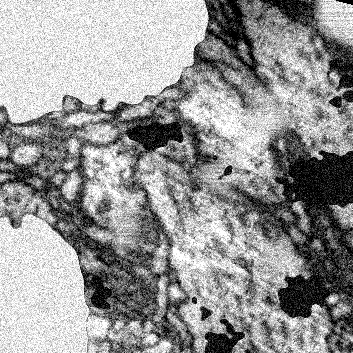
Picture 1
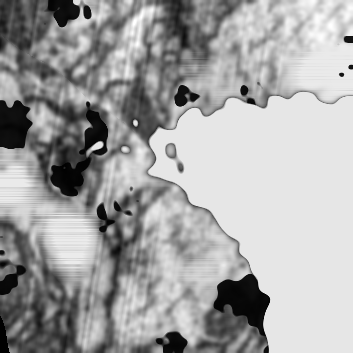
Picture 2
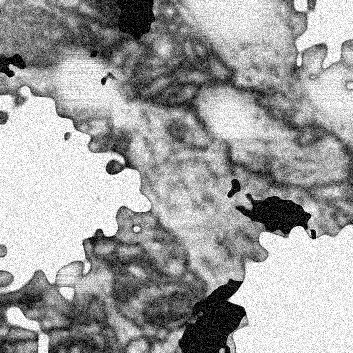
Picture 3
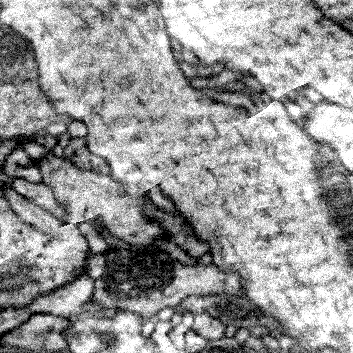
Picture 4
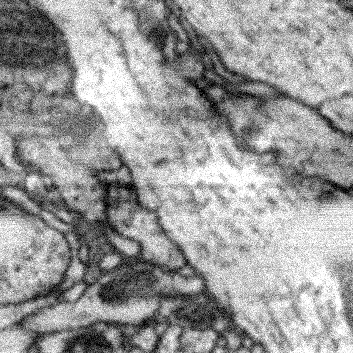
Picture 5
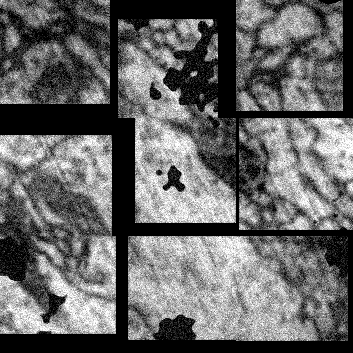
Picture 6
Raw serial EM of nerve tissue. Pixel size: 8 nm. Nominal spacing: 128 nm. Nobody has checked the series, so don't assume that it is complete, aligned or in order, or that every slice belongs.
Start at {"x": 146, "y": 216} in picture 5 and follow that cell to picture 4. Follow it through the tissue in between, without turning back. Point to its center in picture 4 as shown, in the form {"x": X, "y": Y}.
{"x": 181, "y": 231}

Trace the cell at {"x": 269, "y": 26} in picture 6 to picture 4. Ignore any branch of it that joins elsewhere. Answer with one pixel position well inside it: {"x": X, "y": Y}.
{"x": 43, "y": 333}

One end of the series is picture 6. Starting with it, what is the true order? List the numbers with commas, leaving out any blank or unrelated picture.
6, 2, 4, 5, 3, 1

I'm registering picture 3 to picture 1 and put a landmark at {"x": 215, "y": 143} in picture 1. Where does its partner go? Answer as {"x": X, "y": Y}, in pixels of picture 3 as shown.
{"x": 205, "y": 134}

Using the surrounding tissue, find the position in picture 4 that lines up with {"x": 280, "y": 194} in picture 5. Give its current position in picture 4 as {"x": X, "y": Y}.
{"x": 293, "y": 184}

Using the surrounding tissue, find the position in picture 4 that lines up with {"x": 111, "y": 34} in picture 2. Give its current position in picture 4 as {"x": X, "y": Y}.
{"x": 26, "y": 203}

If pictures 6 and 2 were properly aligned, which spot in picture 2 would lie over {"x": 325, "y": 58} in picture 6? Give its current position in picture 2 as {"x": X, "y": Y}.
{"x": 32, "y": 79}

